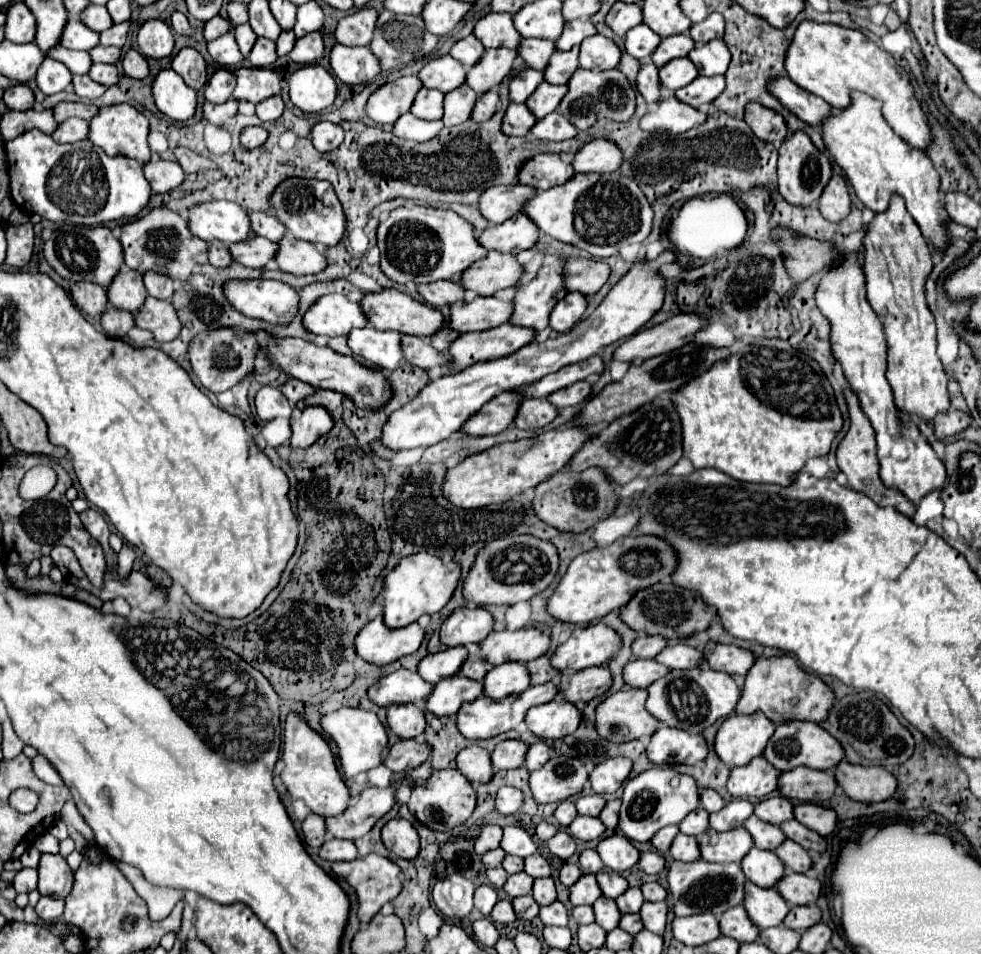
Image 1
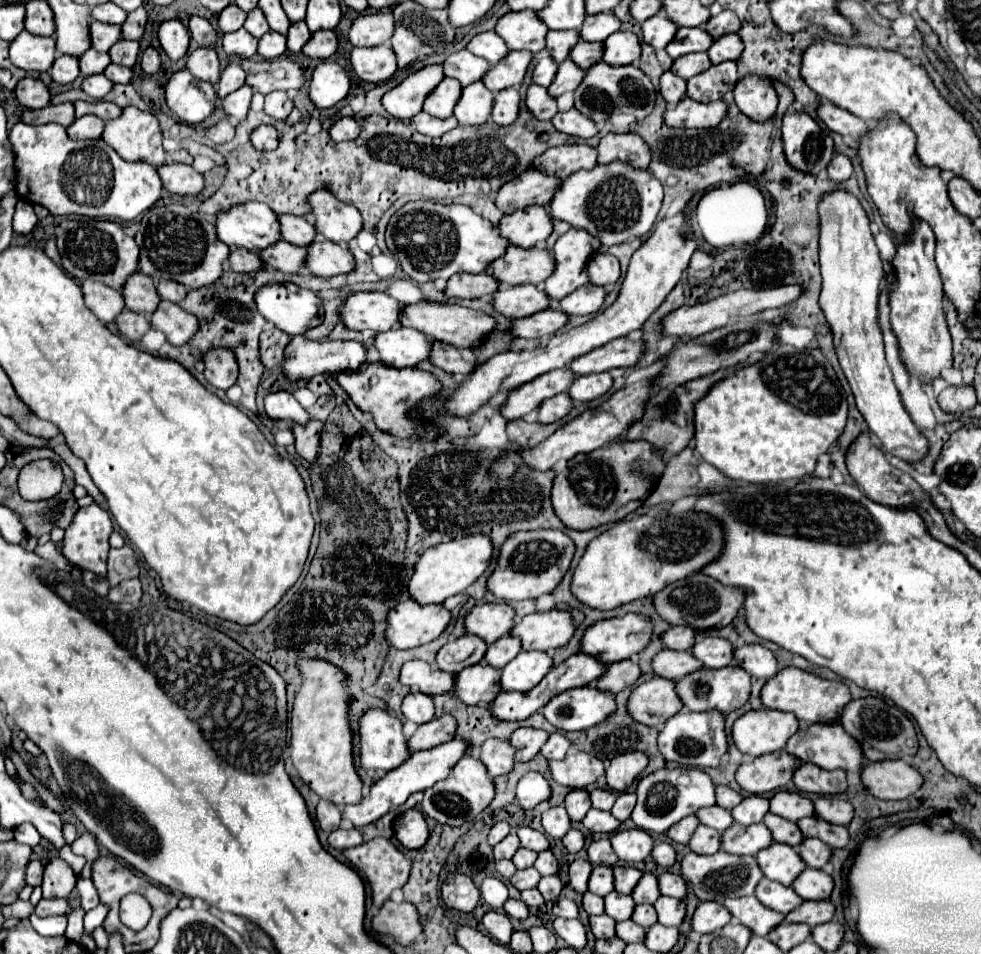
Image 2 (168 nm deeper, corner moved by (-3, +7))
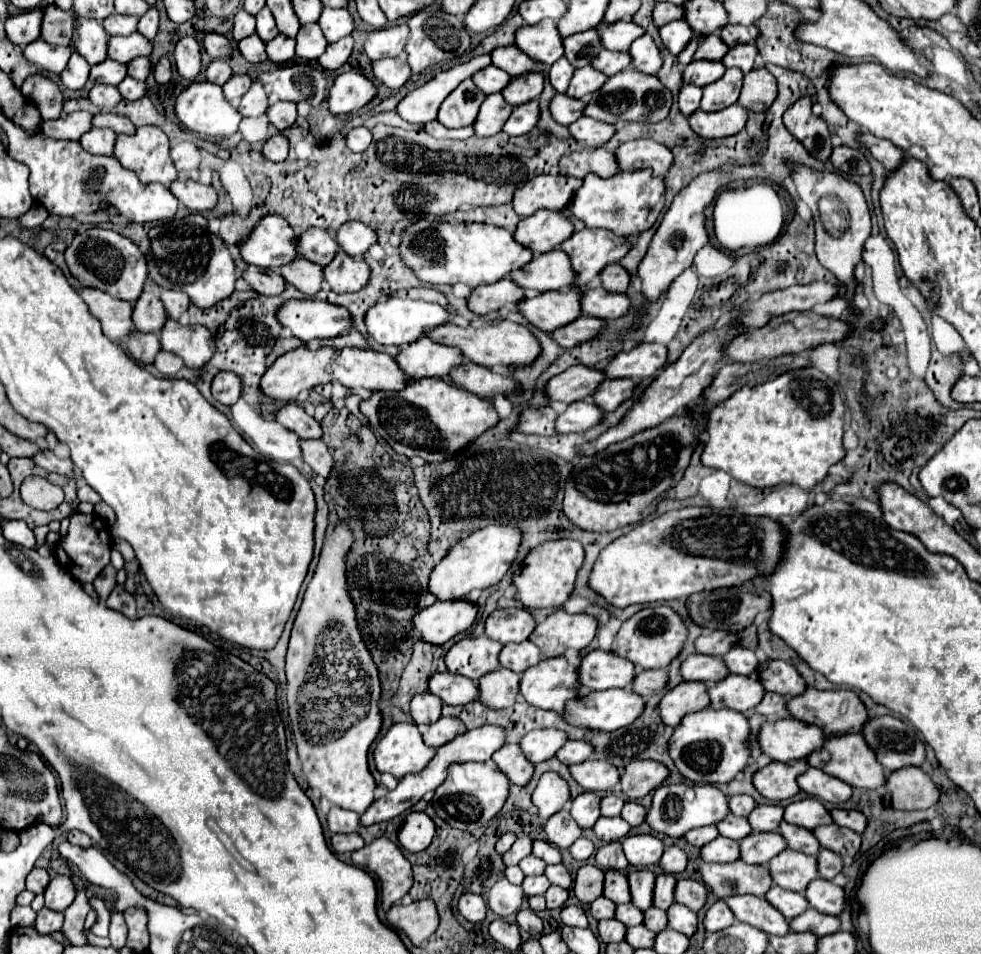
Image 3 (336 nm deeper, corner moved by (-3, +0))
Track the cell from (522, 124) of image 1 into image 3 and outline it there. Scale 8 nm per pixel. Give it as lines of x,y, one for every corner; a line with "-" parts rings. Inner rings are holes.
557,93
551,103
549,103
549,111
551,111
551,117
561,123
561,125
569,125
573,123
575,119
581,117
581,111
583,111
583,101
581,99
571,99
567,95
561,95

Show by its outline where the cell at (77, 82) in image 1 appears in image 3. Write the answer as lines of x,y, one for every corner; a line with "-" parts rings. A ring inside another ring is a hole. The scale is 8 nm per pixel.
95,85
89,91
89,101
103,111
111,111
121,101
121,95
113,85

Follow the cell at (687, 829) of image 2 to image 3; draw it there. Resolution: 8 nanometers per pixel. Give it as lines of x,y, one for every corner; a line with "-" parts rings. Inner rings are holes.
707,825
707,827
697,827
697,829
691,829
687,831
683,837
687,839
687,843
695,845
695,847
703,847
705,843
709,843
711,839
715,839
719,833
717,833
717,827
715,825

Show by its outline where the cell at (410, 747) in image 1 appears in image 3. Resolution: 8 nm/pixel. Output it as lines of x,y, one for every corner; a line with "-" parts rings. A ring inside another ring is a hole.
441,717
437,723
429,725
425,731
423,731
423,741
427,747
441,747
449,741
453,741
457,735
465,733
465,725
457,719
457,717

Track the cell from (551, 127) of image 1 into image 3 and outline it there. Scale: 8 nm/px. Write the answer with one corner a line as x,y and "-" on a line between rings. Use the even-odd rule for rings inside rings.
581,117
577,121
573,121
571,125
567,125
571,137
587,147
601,147
605,145
613,135
615,135
615,129
613,125
609,123
599,123
591,117

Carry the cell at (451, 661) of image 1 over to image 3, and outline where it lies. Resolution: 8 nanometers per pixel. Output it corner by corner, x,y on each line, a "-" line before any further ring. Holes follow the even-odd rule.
489,637
461,639
445,655
447,671
477,681
481,675
495,671
499,667
497,655
501,647
501,643
495,643

